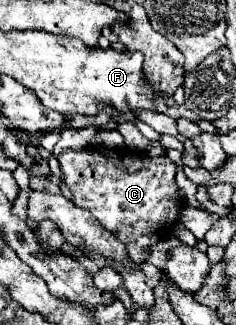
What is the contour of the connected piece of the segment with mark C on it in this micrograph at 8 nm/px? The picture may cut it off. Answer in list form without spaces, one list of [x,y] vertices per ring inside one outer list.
[[[94,149],[94,151],[64,151],[60,157],[60,169],[64,175],[66,185],[72,191],[72,203],[76,207],[88,209],[102,227],[106,227],[110,233],[118,237],[126,245],[128,259],[132,263],[146,263],[152,245],[156,245],[162,237],[164,227],[170,225],[168,213],[172,205],[182,207],[182,199],[178,193],[178,187],[174,183],[176,165],[164,155],[164,157],[148,157],[148,155],[134,155],[134,153],[116,153],[110,151],[110,155]]]

